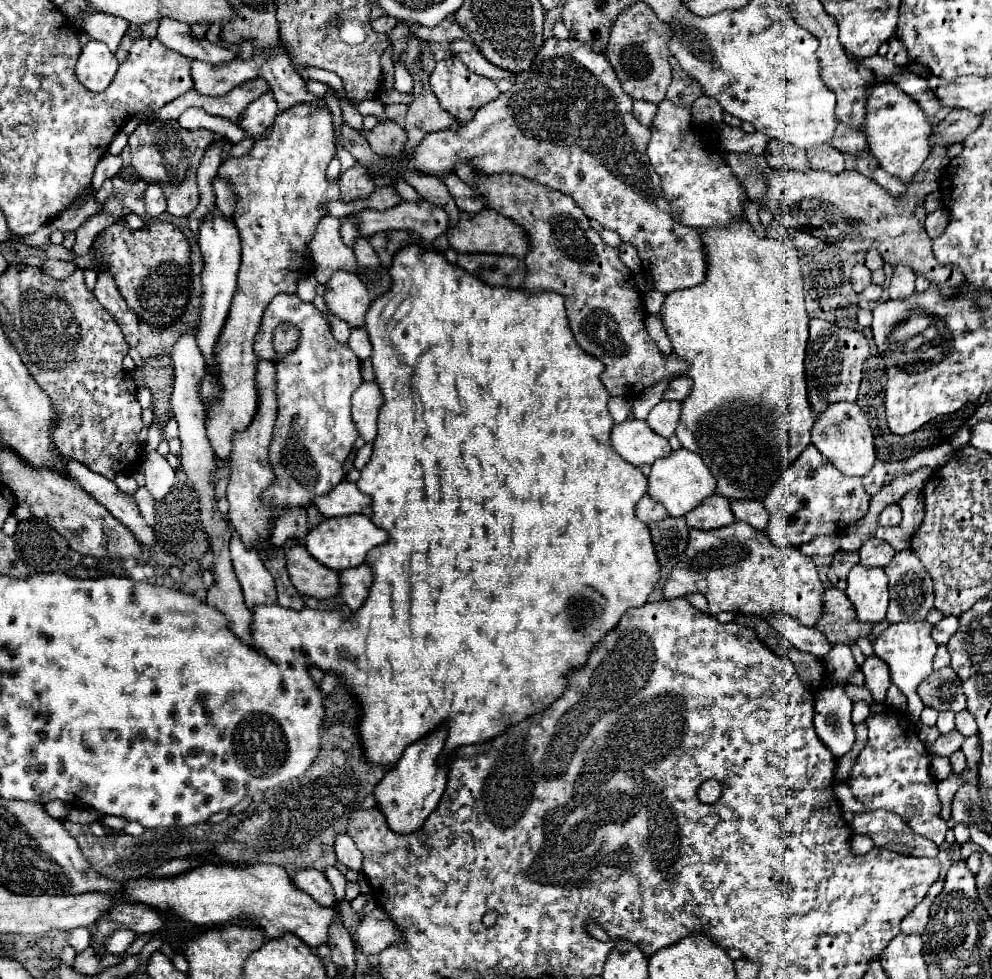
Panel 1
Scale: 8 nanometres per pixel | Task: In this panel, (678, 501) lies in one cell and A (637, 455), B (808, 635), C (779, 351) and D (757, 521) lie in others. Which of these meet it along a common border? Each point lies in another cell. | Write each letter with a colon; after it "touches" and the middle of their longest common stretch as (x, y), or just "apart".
A: touches (662, 456)
B: apart
C: touches (705, 466)
D: apart

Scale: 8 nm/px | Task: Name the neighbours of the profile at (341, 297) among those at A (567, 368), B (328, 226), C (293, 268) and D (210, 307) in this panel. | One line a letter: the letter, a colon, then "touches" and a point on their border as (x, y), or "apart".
A: touches (366, 312)
B: touches (337, 271)
C: apart
D: apart

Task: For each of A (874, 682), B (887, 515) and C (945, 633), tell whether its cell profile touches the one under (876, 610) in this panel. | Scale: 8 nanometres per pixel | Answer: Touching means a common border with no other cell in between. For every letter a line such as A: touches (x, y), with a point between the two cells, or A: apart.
A: apart
B: apart
C: apart

